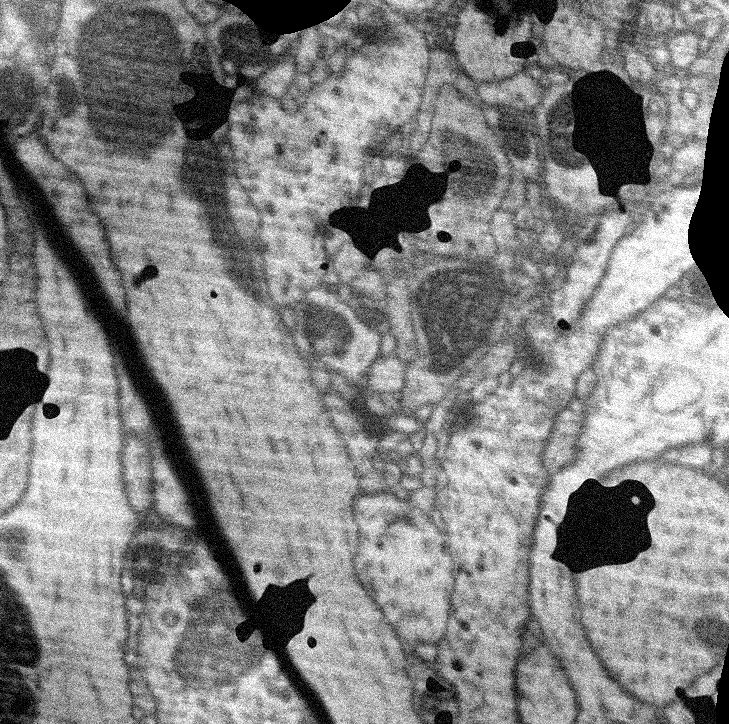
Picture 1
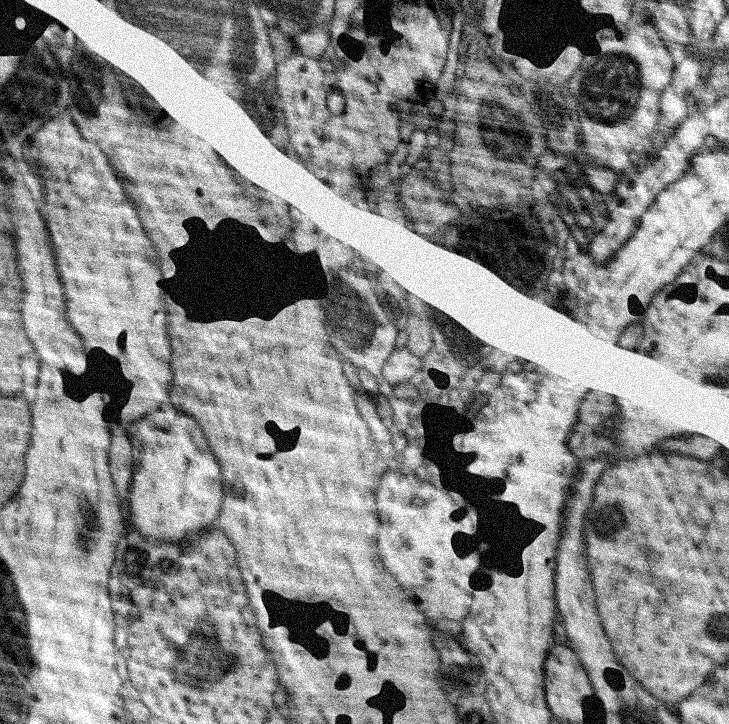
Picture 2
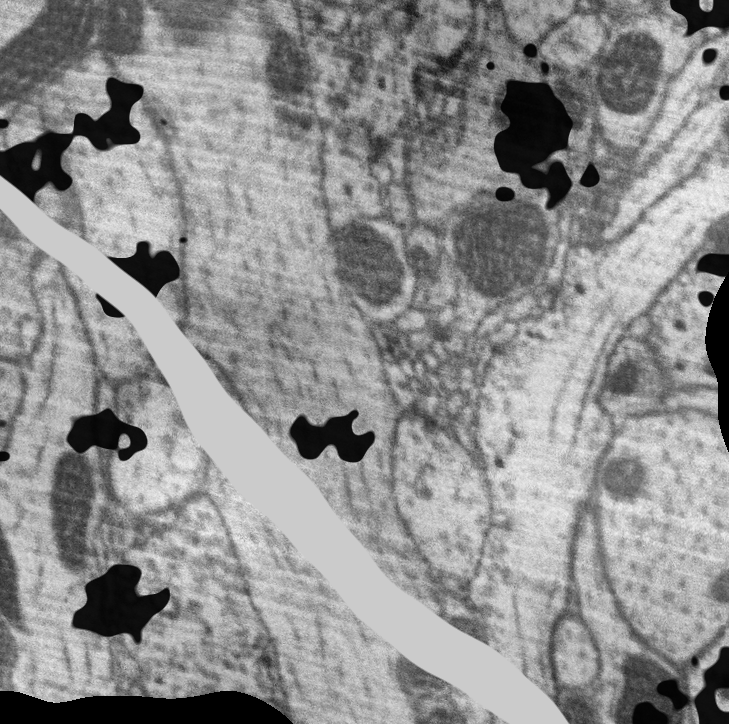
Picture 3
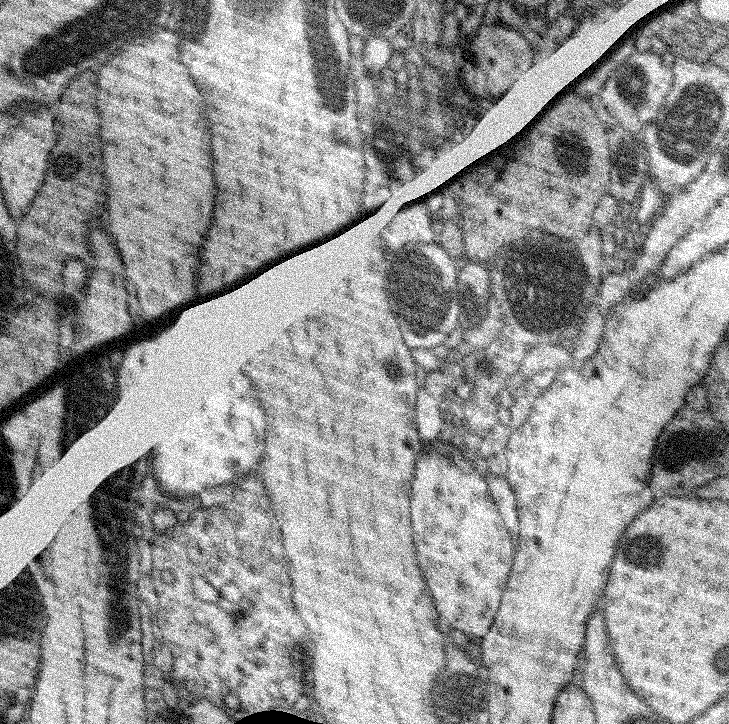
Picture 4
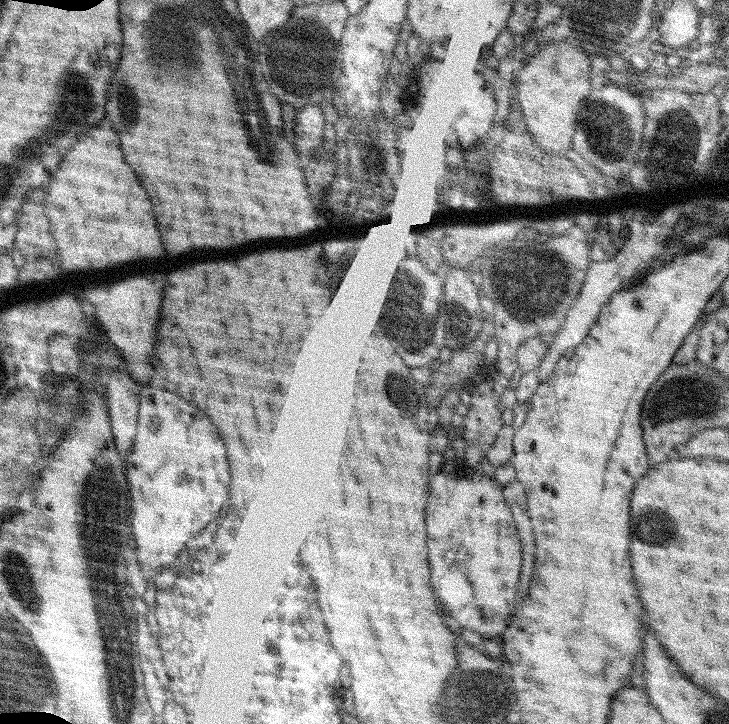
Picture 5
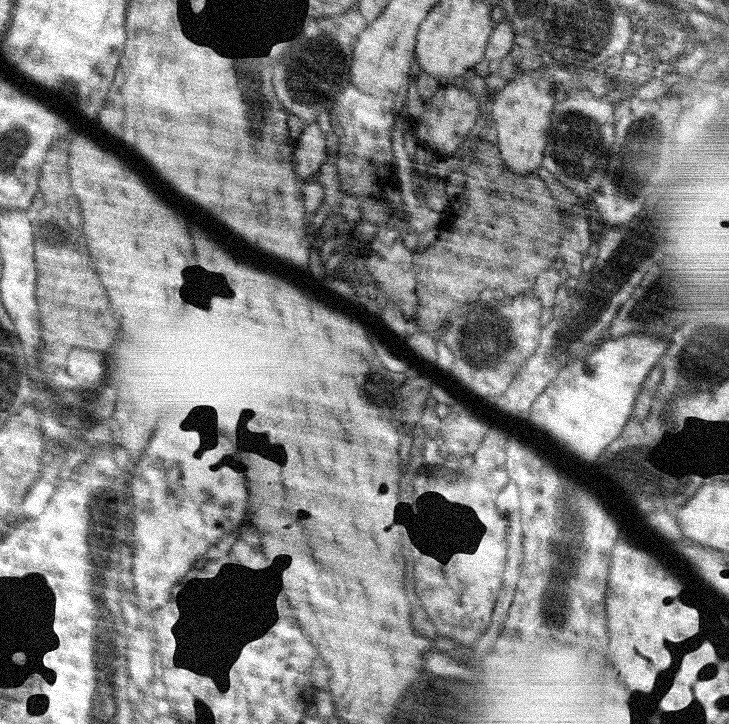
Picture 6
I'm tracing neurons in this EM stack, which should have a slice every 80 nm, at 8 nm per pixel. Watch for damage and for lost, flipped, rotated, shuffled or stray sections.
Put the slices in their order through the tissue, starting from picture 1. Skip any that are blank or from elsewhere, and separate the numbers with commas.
1, 2, 3, 4, 5, 6

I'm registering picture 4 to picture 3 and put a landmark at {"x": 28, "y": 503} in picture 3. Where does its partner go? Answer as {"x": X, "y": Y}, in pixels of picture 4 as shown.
{"x": 41, "y": 424}

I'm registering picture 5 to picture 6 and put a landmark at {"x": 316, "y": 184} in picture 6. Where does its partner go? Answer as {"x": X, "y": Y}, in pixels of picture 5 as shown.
{"x": 317, "y": 172}

